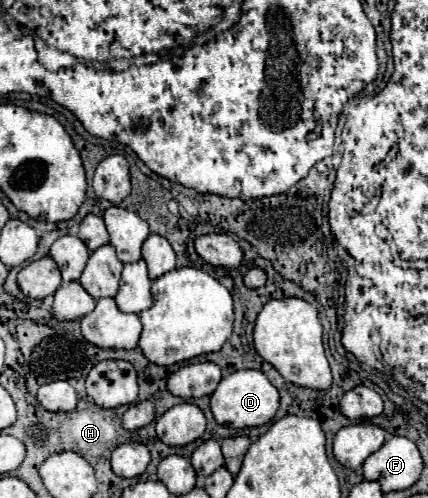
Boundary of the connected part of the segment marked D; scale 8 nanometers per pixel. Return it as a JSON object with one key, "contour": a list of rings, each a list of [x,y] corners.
{"contour":[[[242,369],[226,375],[210,397],[214,419],[220,425],[232,425],[236,429],[268,423],[276,415],[278,403],[280,403],[278,389],[268,381],[268,377],[260,369]]]}

